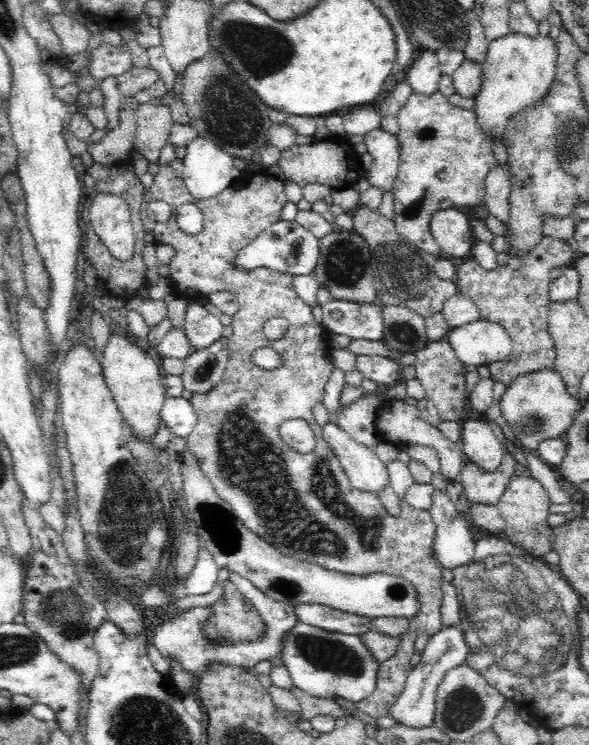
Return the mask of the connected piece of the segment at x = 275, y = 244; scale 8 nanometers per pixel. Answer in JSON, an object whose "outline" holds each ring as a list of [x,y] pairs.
{"outline":[[[280,220],[256,236],[248,246],[236,254],[233,265],[244,270],[260,267],[273,269],[277,275],[312,275],[320,258],[320,240],[295,220]]]}

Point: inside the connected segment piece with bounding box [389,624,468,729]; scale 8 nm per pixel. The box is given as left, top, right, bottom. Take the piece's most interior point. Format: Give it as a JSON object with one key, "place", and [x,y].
{"place":[415,708]}

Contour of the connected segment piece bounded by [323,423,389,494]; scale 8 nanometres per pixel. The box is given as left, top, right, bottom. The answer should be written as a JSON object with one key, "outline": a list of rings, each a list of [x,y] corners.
{"outline":[[[337,424],[323,426],[323,439],[340,461],[352,488],[378,494],[388,484],[388,469],[374,450],[356,442]]]}

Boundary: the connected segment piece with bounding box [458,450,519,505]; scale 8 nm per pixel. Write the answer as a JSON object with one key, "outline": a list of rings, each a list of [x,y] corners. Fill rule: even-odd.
{"outline":[[[505,450],[503,464],[496,469],[496,472],[485,473],[473,462],[465,463],[460,471],[458,481],[462,484],[464,496],[471,505],[495,505],[498,504],[511,476],[519,473],[514,457]]]}

